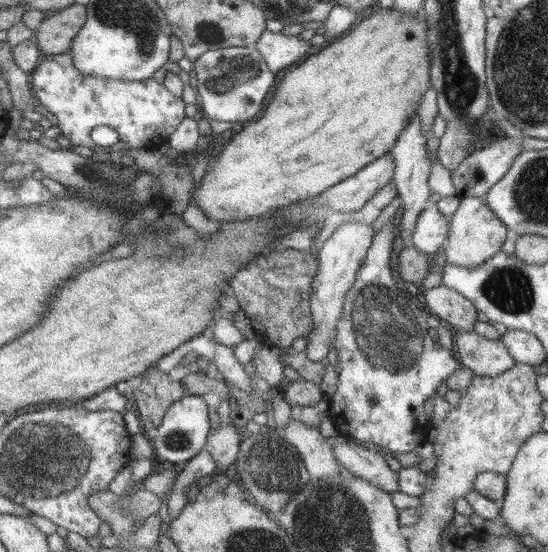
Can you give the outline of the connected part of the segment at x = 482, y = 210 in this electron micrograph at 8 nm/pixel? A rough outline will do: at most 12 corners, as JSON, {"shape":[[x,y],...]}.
{"shape":[[462,197],[445,262],[472,269],[511,235],[484,197]]}

